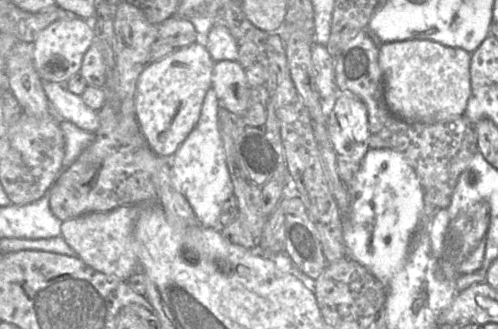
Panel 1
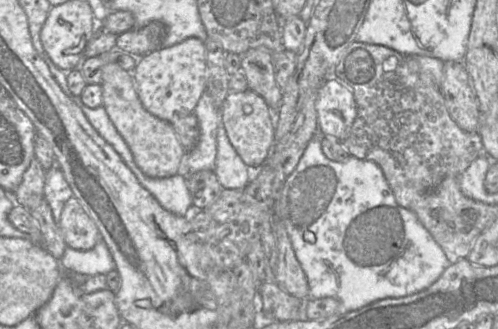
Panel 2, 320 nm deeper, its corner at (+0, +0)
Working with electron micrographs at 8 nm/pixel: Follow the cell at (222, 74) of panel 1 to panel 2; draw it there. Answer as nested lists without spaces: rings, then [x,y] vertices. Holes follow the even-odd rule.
[[[249,88],[245,91],[229,92],[222,105],[221,115],[222,123],[231,144],[245,164],[251,169],[253,175],[253,172],[259,169],[267,160],[272,144],[275,146],[276,115],[271,111],[264,98]]]

